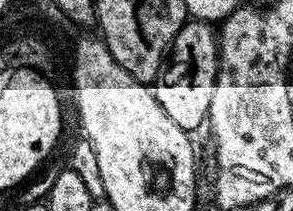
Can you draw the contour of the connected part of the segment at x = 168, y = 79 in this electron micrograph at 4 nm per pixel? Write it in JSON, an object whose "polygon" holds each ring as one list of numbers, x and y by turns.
{"polygon":[[190,19,182,24,177,36,167,52,167,59,152,85,155,98,159,106,163,106,163,111,167,113,167,118,173,119,179,126,179,130,193,134,196,128,204,129,209,119,211,110,211,98,215,94,215,82,217,81,217,69,219,67,219,36,212,23,204,20]]}

